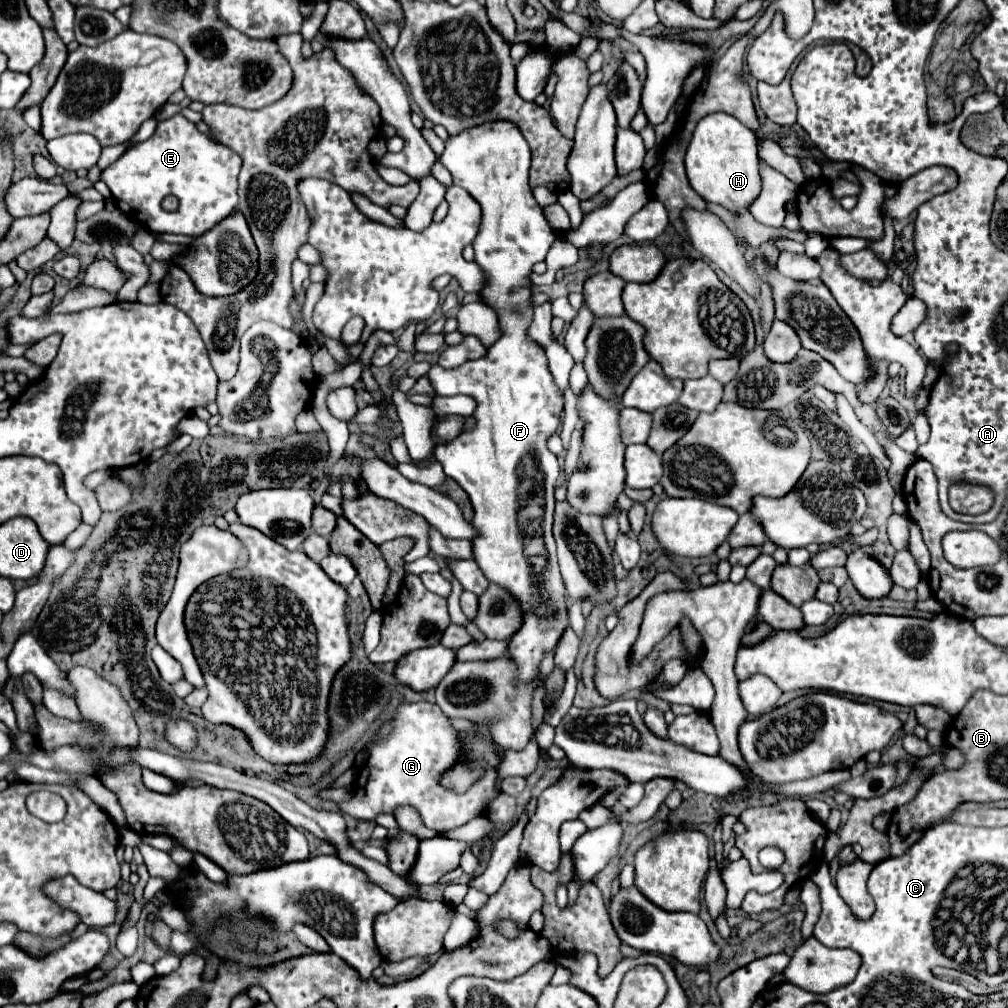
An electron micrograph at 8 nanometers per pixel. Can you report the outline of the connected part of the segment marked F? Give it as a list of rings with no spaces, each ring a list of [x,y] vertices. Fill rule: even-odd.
[[[485,122],[449,136],[445,140],[441,162],[451,172],[453,184],[465,188],[481,204],[481,226],[473,242],[475,262],[487,276],[487,286],[481,294],[483,300],[499,314],[503,336],[487,350],[483,358],[465,362],[459,366],[459,370],[443,370],[435,364],[427,372],[437,396],[467,394],[477,400],[477,410],[473,414],[477,418],[475,430],[469,430],[457,436],[451,444],[445,444],[441,450],[435,450],[435,458],[443,464],[445,474],[469,494],[473,504],[473,526],[479,530],[479,536],[473,540],[475,562],[489,582],[505,586],[525,610],[523,628],[509,640],[507,654],[517,658],[523,678],[533,678],[535,670],[539,670],[543,652],[557,646],[559,634],[563,632],[563,626],[567,626],[567,610],[555,608],[555,600],[565,604],[565,584],[561,580],[555,540],[551,534],[555,504],[553,490],[561,468],[557,464],[557,456],[547,448],[547,438],[557,432],[559,426],[563,396],[549,372],[543,348],[527,336],[527,326],[533,318],[533,310],[529,308],[529,274],[535,262],[545,260],[547,250],[557,240],[557,234],[549,228],[541,206],[531,194],[531,152],[515,122]],[[523,458],[535,460],[545,484],[543,540],[548,566],[543,572],[533,572],[533,566],[525,556],[523,534],[519,532],[517,524],[521,484],[517,468]],[[539,605],[544,605],[544,616],[543,610],[533,610],[541,607]]]

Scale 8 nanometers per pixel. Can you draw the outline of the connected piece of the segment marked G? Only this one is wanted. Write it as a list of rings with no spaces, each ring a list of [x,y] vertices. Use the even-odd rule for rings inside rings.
[[[415,702],[399,706],[395,720],[389,726],[385,722],[371,744],[371,756],[359,770],[355,782],[355,796],[349,802],[339,804],[339,810],[353,818],[375,822],[383,812],[393,814],[399,806],[413,806],[427,828],[443,834],[479,816],[499,794],[495,788],[497,770],[493,768],[485,770],[485,774],[463,794],[451,792],[441,784],[441,776],[463,762],[465,744],[437,704]]]

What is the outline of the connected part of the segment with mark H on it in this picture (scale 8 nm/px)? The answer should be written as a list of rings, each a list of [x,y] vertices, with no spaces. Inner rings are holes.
[[[719,112],[719,114],[709,114],[699,120],[699,124],[693,132],[693,138],[689,142],[689,148],[687,148],[685,168],[687,168],[687,178],[693,186],[693,190],[703,200],[707,200],[711,204],[719,204],[733,214],[747,210],[755,202],[755,198],[759,198],[759,194],[761,194],[761,160],[757,154],[757,134],[729,114]]]

